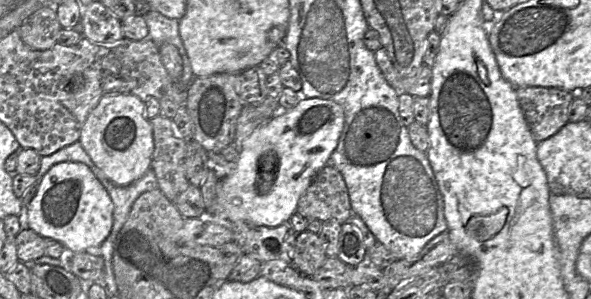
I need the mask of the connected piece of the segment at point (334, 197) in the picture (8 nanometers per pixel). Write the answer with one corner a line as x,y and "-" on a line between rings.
327,165
322,168
299,199
296,214
305,219
317,219
321,222
335,220
341,225
346,223
352,215
352,209
348,189
341,173

